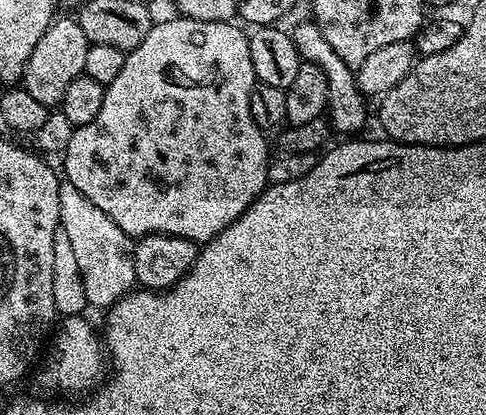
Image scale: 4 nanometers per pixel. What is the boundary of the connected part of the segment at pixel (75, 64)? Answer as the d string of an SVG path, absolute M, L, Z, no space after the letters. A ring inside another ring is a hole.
M56 16L51 25L37 39L37 47L33 47L33 55L23 64L23 80L21 87L38 99L42 105L58 107L73 79L84 76L85 54L88 53L91 42L87 40L85 31L81 31L81 23L74 17Z

